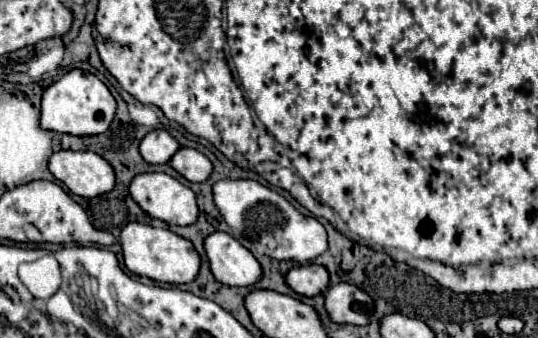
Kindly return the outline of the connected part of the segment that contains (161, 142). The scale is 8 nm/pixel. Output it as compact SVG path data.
M153 130L141 140L141 156L149 164L167 164L179 150L179 142L165 130Z

